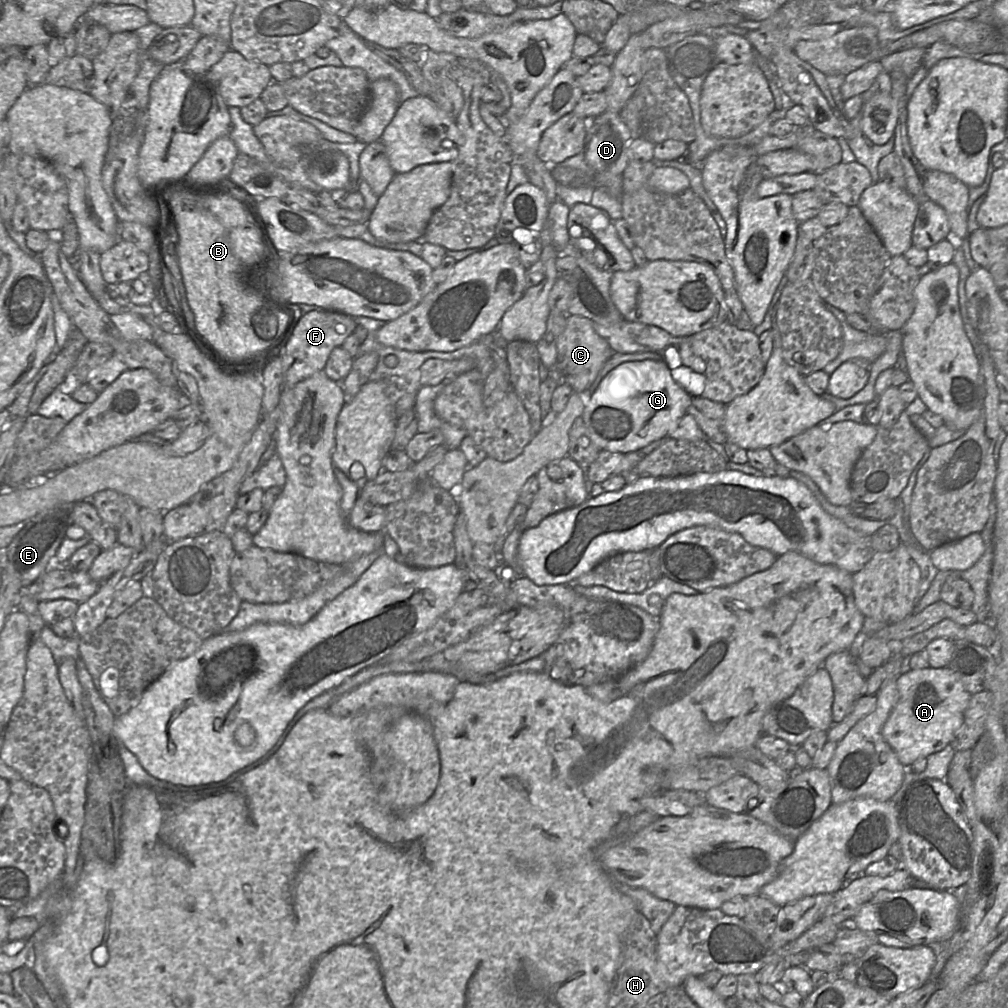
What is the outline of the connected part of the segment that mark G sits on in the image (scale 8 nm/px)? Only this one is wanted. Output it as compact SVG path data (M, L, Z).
M662 360L628 362L613 369L586 401L582 418L587 436L602 450L628 453L639 450L668 434L694 397L671 376Z

